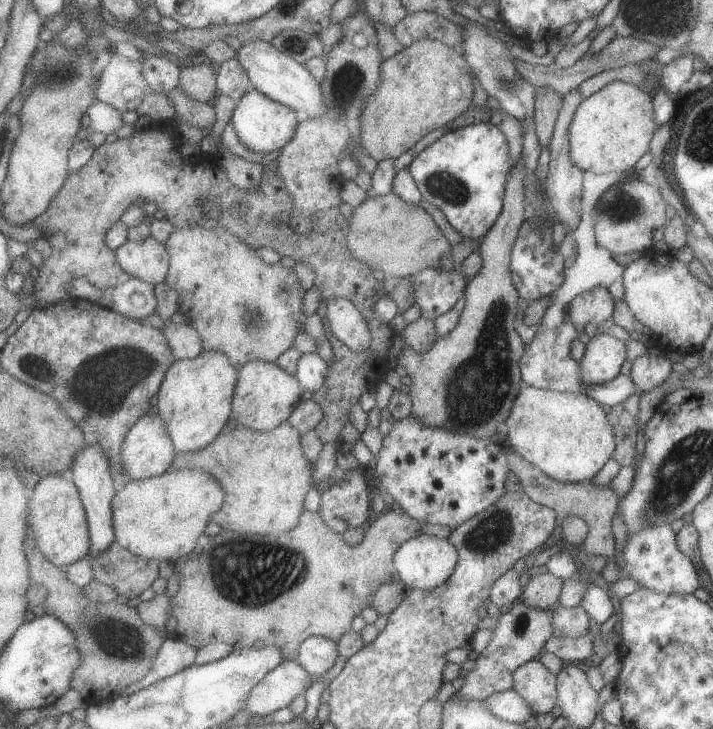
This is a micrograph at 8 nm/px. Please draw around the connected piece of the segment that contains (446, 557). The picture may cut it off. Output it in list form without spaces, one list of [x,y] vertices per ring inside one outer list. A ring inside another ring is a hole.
[[[420,534],[418,538],[414,538],[401,546],[396,556],[396,565],[408,591],[435,590],[452,578],[458,569],[460,560],[461,553],[458,551],[457,545],[449,538]]]

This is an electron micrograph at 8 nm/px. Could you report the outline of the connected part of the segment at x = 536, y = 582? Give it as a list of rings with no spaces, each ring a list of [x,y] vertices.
[[[531,573],[521,600],[534,609],[548,610],[557,604],[563,586],[563,580],[550,573]]]

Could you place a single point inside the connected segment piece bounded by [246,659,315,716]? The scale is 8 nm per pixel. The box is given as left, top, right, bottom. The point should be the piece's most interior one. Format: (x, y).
(276, 693)

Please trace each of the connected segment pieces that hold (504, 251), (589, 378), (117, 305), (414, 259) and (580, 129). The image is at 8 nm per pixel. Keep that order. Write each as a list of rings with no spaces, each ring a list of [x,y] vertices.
[[[520,159],[520,162],[513,166],[506,184],[505,211],[498,216],[497,223],[485,234],[484,242],[480,245],[483,266],[480,273],[467,283],[465,311],[460,325],[449,336],[441,337],[430,352],[418,352],[414,346],[406,344],[406,350],[400,356],[398,365],[406,368],[410,378],[414,380],[409,389],[414,398],[414,416],[420,418],[422,424],[426,426],[446,428],[454,434],[470,434],[474,438],[490,438],[496,434],[498,424],[508,420],[514,400],[522,388],[520,358],[524,354],[525,343],[515,329],[520,296],[512,281],[511,256],[520,228],[527,218],[528,205],[524,180],[526,180],[526,168]]]
[[[596,334],[592,338],[585,338],[586,352],[580,364],[580,378],[586,386],[606,384],[612,378],[621,374],[621,367],[627,360],[626,344],[610,334]]]
[[[127,276],[110,292],[112,308],[130,320],[143,322],[149,316],[158,313],[159,298],[156,284],[145,282],[136,276]]]
[[[396,192],[370,198],[355,210],[350,220],[348,243],[352,254],[372,269],[384,272],[389,280],[414,277],[428,268],[436,268],[442,258],[453,252],[454,246],[432,214],[418,204],[406,202]]]
[[[622,81],[610,82],[601,90],[582,100],[570,124],[570,160],[582,172],[602,175],[625,172],[649,151],[654,137],[653,93],[642,87]]]

